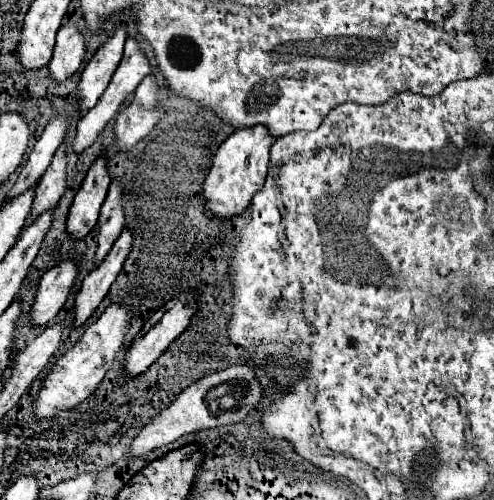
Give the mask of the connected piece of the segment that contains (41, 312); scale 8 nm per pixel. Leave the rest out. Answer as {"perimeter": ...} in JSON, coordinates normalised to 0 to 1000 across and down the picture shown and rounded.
{"perimeter":[[[132,522],[107,538],[99,538],[75,574],[75,590],[71,590],[71,606],[63,614],[63,630],[59,630],[59,646],[63,650],[91,650],[99,646],[119,618],[128,614],[140,578],[156,554],[160,538],[148,522]]]}

